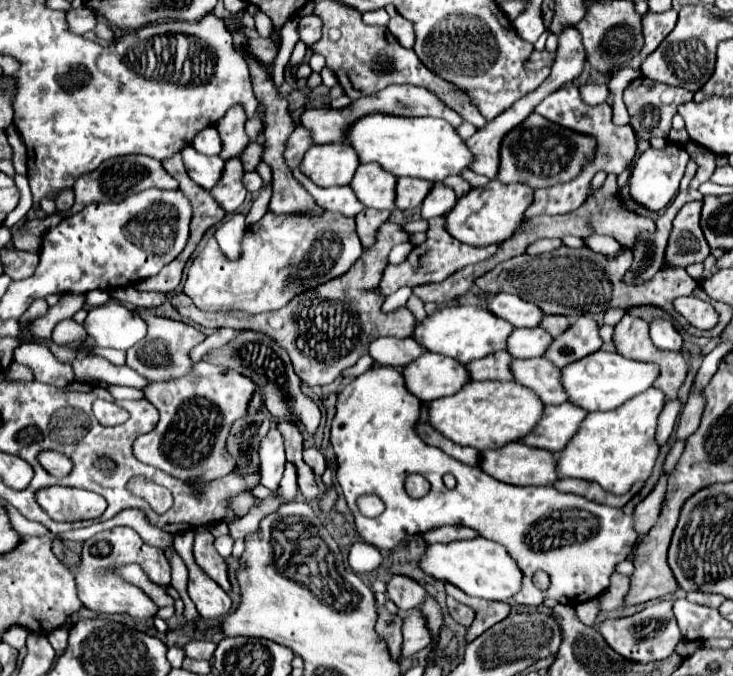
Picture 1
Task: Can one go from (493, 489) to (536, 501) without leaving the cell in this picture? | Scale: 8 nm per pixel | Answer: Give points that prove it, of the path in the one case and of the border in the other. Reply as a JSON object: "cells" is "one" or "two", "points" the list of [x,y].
{"cells":"one","points":[[513,494]]}

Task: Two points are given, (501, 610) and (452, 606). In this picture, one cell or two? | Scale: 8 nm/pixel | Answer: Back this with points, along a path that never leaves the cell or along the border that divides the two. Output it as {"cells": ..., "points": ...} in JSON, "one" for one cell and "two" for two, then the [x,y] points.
{"cells":"two","points":[[459,601],[460,603],[466,604],[467,606],[474,608],[476,612],[474,622],[468,629]]}

